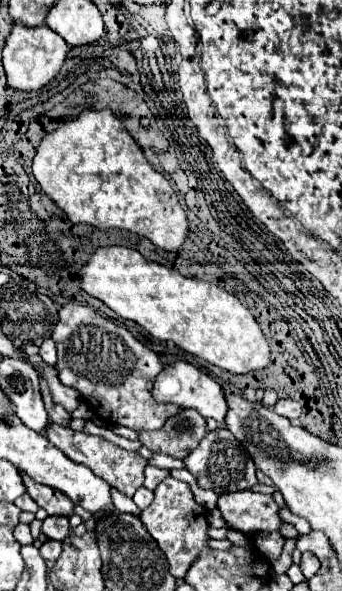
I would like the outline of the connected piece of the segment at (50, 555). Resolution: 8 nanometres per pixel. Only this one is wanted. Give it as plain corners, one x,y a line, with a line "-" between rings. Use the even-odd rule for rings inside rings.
47,539
47,541
41,545
41,555
43,555
45,561
55,561
55,559
61,555
61,543

